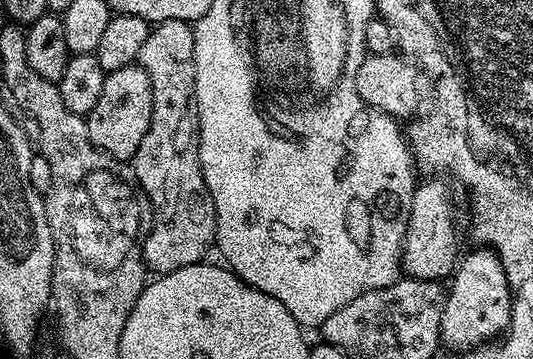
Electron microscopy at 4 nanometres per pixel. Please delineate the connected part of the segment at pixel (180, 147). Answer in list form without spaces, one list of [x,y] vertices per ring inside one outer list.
[[[165,20],[156,25],[147,42],[143,42],[136,63],[151,78],[153,109],[151,126],[143,142],[139,142],[131,171],[140,191],[147,200],[149,195],[153,203],[153,229],[145,240],[145,260],[154,268],[154,273],[164,274],[202,263],[206,259],[205,251],[214,247],[217,234],[215,206],[205,185],[197,153],[193,24],[187,20]]]

